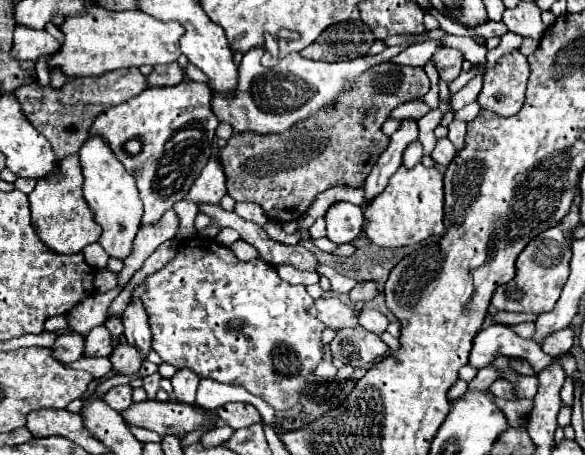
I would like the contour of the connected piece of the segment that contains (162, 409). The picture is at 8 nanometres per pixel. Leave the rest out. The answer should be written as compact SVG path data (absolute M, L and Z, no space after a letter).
M158 400L134 402L130 404L130 408L120 412L120 416L126 420L126 424L154 430L160 436L166 434L184 436L190 430L210 428L208 420L196 410L196 406L180 402L158 402Z

